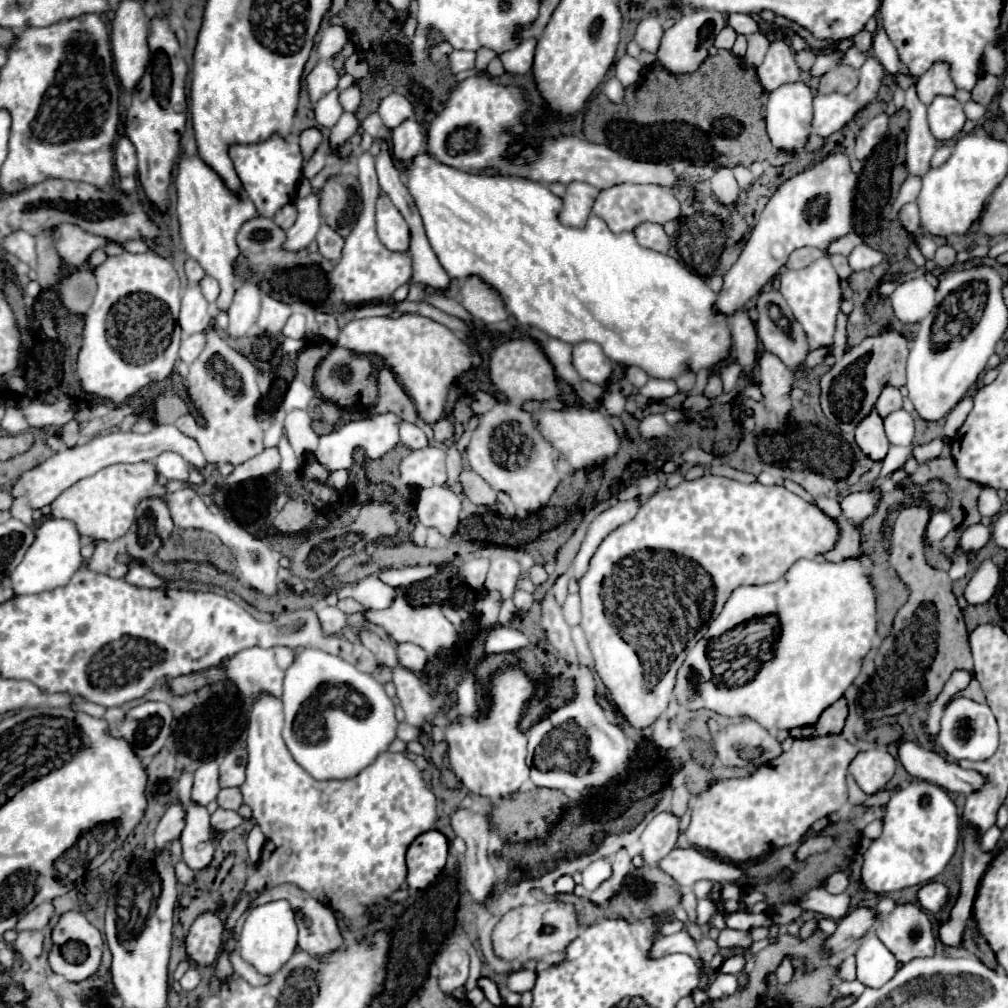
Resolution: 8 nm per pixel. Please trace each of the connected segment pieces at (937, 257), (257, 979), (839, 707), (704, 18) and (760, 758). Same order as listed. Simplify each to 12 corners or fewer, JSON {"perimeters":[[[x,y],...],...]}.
{"perimeters":[[[938,246],[934,254],[936,266],[950,268],[956,264],[952,246]],[[238,948],[230,952],[232,968],[252,986],[270,980],[242,960]],[[844,698],[822,712],[814,736],[840,734],[848,716]],[[714,10],[680,16],[658,50],[676,74],[694,72],[726,26]],[[754,720],[720,728],[724,766],[760,766],[782,754]]]}

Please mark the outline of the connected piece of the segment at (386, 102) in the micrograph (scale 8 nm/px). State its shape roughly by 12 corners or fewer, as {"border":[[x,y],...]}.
{"border":[[390,94],[378,108],[384,126],[396,128],[412,116],[402,94]]}

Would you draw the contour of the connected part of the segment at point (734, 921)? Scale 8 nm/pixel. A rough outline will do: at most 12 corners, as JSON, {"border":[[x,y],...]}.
{"border":[[742,910],[726,916],[726,926],[752,932],[770,926],[768,914]]}

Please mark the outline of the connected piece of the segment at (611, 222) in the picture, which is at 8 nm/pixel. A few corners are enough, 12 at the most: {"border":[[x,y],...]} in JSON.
{"border":[[654,184],[600,190],[592,212],[612,232],[680,220],[678,198]]}

